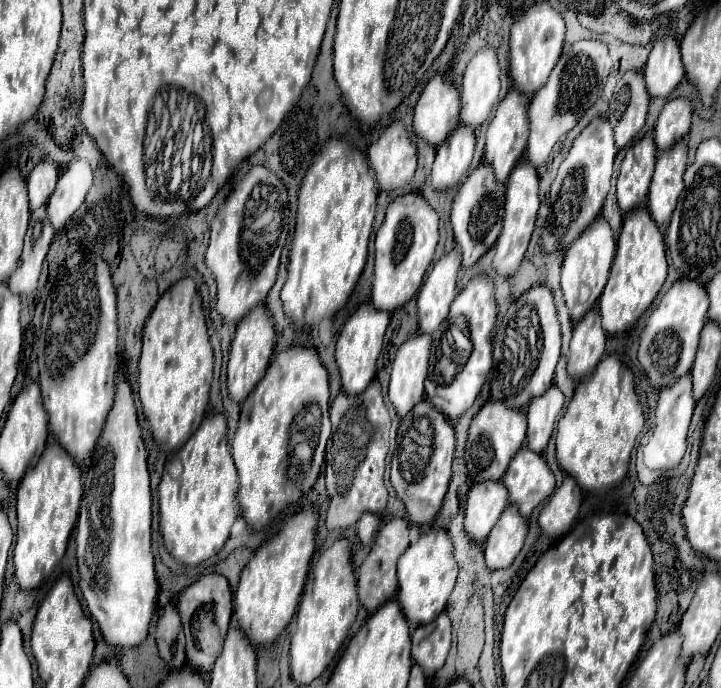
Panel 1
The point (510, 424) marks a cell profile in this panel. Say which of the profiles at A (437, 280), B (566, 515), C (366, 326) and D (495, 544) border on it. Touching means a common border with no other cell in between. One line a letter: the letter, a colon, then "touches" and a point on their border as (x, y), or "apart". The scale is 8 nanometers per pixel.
A: apart
B: apart
C: apart
D: apart

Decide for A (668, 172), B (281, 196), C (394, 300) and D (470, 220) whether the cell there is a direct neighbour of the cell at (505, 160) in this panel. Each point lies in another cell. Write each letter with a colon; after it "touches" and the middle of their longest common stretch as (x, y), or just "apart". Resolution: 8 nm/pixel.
A: apart
B: apart
C: apart
D: touches (493, 172)

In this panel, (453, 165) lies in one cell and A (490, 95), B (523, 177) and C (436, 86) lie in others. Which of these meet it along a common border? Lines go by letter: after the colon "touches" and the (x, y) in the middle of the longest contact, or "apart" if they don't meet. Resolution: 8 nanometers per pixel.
A: touches (467, 126)
B: apart
C: touches (448, 136)

